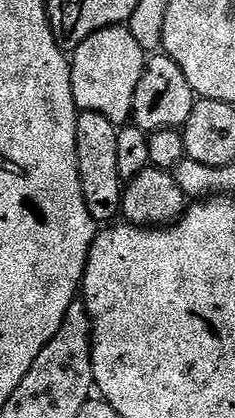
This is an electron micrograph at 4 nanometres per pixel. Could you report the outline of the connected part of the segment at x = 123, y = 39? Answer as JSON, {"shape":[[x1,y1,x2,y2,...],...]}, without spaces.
{"shape":[[127,26,103,28,90,34,90,38,86,38,86,42,71,53,70,63,77,109,102,114,102,118,110,118,110,122,118,126,127,125,132,118,134,90,138,90,138,78,142,78,146,63,142,46,138,46,138,41]]}

